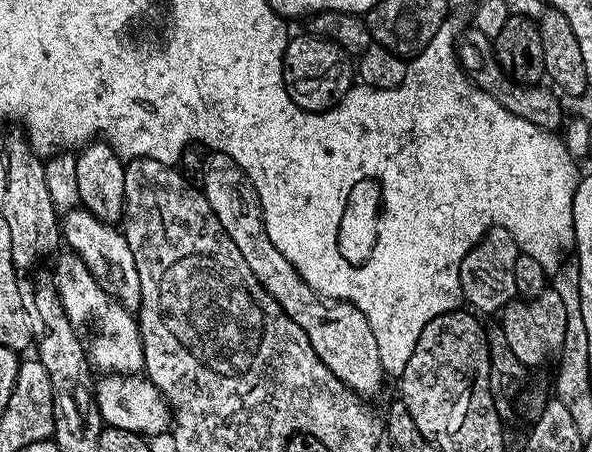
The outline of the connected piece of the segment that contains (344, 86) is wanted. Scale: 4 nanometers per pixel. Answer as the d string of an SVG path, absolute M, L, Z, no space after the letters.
M292 36L288 40L283 56L283 82L297 107L321 113L338 105L340 99L353 88L353 61L340 45L323 37L306 36Z

